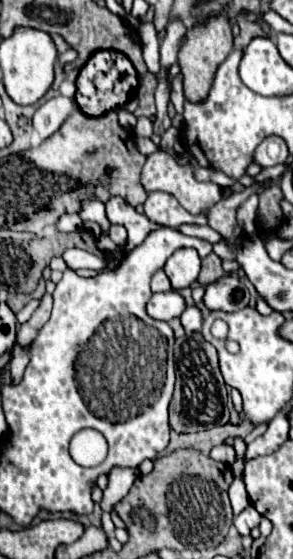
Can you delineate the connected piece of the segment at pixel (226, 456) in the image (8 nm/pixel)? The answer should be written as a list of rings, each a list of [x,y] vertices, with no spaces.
[[[226,443],[212,448],[209,455],[213,460],[228,465],[231,465],[236,459],[236,453],[233,446],[227,445]]]

